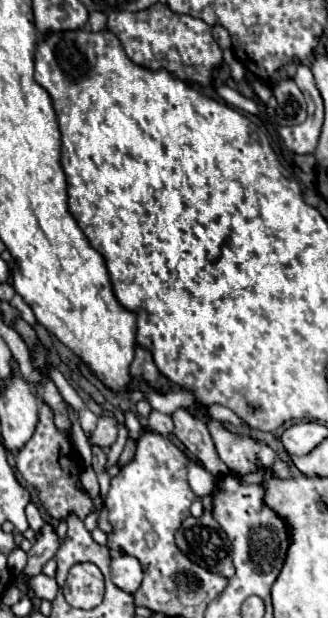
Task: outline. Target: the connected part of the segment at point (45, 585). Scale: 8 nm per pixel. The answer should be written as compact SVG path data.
M44 573L36 575L34 579L26 579L26 585L34 591L34 595L38 595L40 599L48 599L48 601L52 601L58 591L56 581L52 577L46 577Z

